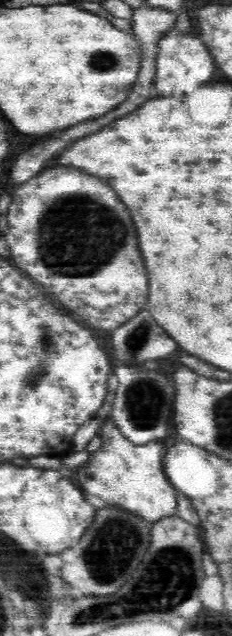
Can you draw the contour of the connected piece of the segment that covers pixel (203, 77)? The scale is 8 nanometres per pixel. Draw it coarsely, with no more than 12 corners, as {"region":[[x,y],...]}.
{"region":[[168,31],[158,41],[153,93],[210,83],[201,38]]}

